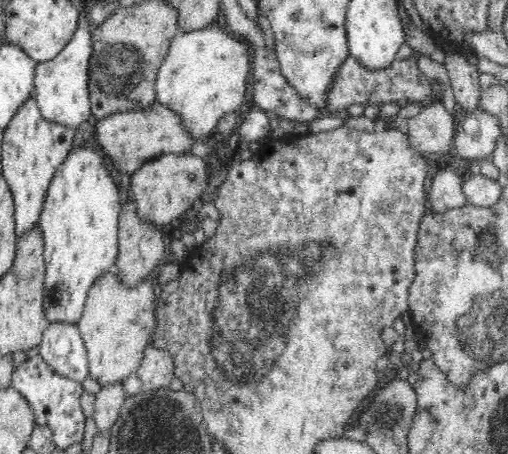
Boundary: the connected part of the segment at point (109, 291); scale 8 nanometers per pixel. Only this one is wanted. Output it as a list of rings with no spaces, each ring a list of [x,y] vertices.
[[[112,269],[103,272],[89,289],[80,320],[79,331],[83,336],[87,354],[89,357],[89,375],[96,379],[101,387],[112,383],[123,383],[124,379],[139,368],[145,348],[151,344],[153,330],[156,329],[156,301],[158,289],[154,276],[145,276],[135,281],[134,285],[125,285],[123,277]]]

